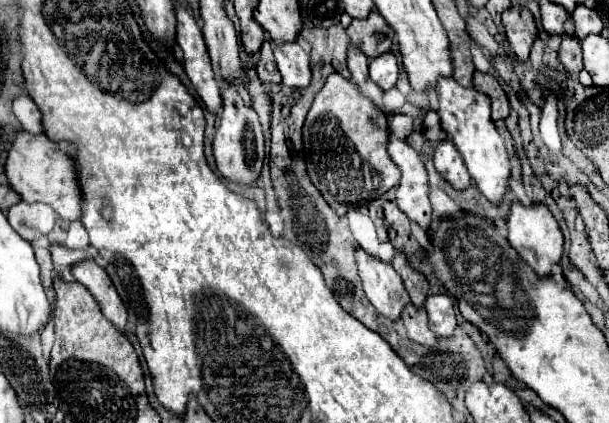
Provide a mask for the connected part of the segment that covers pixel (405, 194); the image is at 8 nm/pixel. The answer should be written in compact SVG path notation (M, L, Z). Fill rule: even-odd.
M391 135L387 149L391 159L403 173L397 189L399 209L421 229L429 229L433 223L433 211L429 203L429 181L417 151L411 149L407 141L399 141L395 135Z

